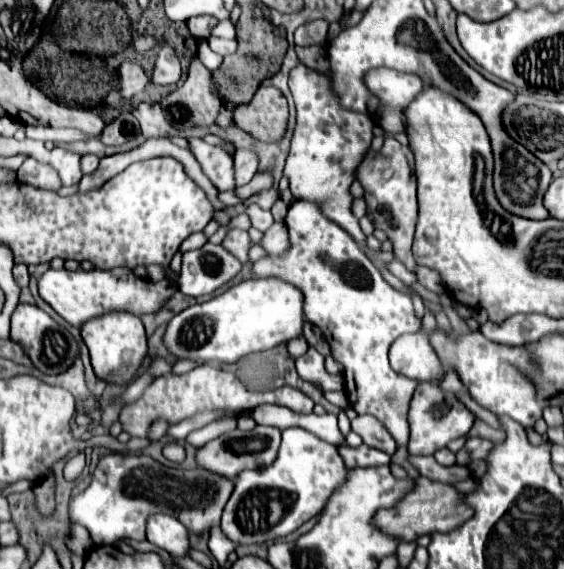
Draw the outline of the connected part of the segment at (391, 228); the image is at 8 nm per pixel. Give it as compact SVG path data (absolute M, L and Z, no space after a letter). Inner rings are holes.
M393 136L385 138L385 144L379 152L369 152L357 170L357 180L365 188L367 200L367 216L375 224L375 228L383 230L395 246L395 256L401 260L411 272L415 272L415 260L411 252L415 222L417 222L417 184L413 176L413 152L409 146L399 144Z

